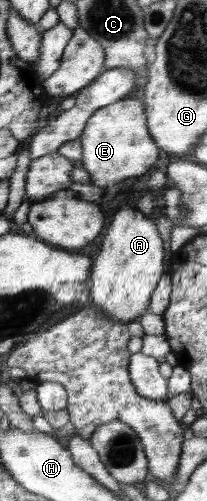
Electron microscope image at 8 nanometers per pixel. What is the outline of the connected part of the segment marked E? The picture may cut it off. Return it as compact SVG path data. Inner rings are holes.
M142 97L123 99L98 110L85 126L78 139L82 144L82 166L88 172L91 185L102 190L120 184L126 178L144 175L158 160L160 152L146 128L146 114Z

